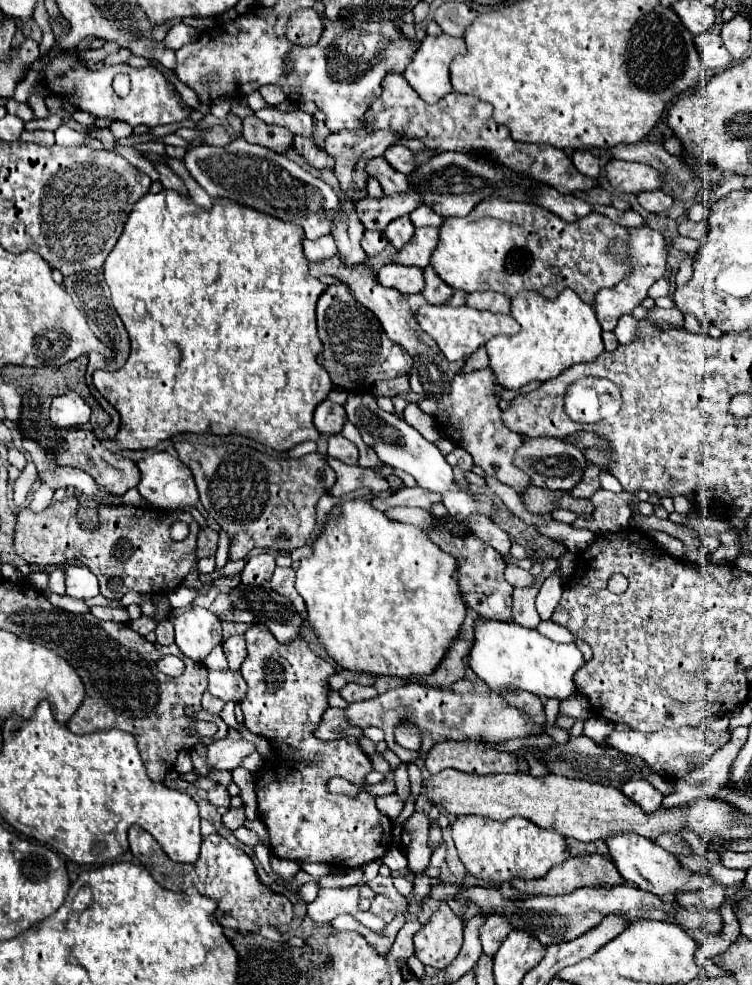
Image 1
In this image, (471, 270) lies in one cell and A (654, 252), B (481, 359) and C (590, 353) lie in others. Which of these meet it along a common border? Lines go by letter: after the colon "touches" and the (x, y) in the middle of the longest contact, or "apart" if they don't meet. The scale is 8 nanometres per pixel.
A: touches (617, 282)
B: apart
C: touches (557, 296)

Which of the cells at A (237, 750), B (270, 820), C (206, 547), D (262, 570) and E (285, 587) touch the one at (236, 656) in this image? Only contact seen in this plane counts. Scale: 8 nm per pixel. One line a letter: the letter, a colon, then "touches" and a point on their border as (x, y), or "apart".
A: apart
B: touches (246, 652)
C: apart
D: apart
E: apart

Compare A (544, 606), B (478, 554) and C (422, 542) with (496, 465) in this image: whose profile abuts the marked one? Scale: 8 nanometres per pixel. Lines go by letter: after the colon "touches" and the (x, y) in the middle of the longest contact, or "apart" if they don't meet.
A: apart
B: apart
C: apart

